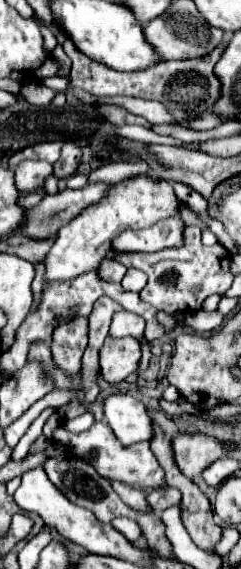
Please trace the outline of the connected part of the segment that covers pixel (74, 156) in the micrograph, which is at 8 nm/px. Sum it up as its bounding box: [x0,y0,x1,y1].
[53,141,83,179]

